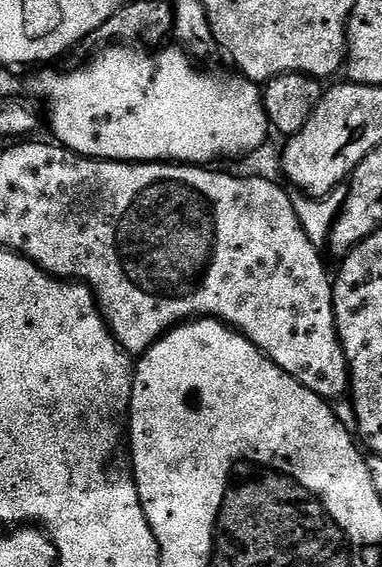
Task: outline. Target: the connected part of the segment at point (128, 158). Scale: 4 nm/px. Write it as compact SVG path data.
M112 45L75 71L39 70L42 72L32 76L26 87L46 106L53 138L85 159L104 159L108 163L218 165L221 159L238 159L260 150L266 143L266 134L272 131L262 103L263 88L249 79L229 79L226 75L201 71L194 67L198 65L185 50L170 46L151 53L128 45Z

